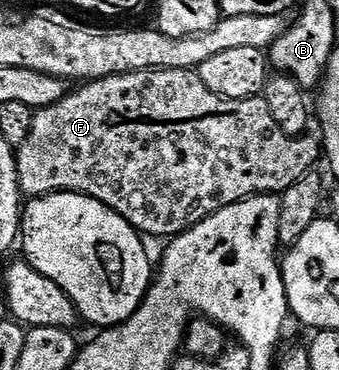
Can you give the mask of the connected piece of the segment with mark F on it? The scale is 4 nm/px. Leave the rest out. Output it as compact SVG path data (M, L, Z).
M137 70L127 74L113 74L107 78L95 78L79 86L82 87L75 94L74 91L67 93L66 97L56 104L34 111L28 140L24 140L24 144L16 150L19 191L23 195L28 194L31 199L54 193L76 193L94 197L122 216L142 236L151 234L154 238L169 240L174 235L182 234L188 228L200 224L200 220L220 212L220 208L228 208L232 204L243 202L245 198L252 198L256 194L281 196L285 190L292 188L292 184L296 184L296 180L300 180L317 167L314 165L317 164L318 158L320 162L319 139L310 138L311 136L288 136L288 132L284 132L280 124L276 124L272 112L268 112L265 97L232 100L216 96L216 92L209 90L194 70Z

